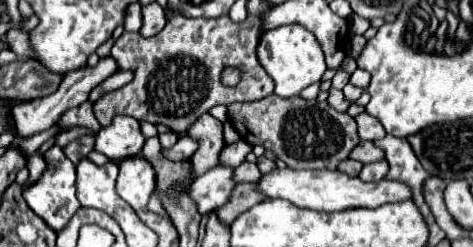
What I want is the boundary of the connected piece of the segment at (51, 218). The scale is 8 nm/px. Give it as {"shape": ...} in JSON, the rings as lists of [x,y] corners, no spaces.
{"shape":[[[52,147],[50,151],[44,153],[46,159],[46,171],[44,175],[30,187],[24,189],[24,199],[28,203],[28,207],[46,221],[46,225],[50,225],[54,231],[62,231],[64,225],[70,221],[70,217],[80,209],[78,199],[76,199],[76,171],[72,161],[64,155],[64,151],[60,147]]]}

